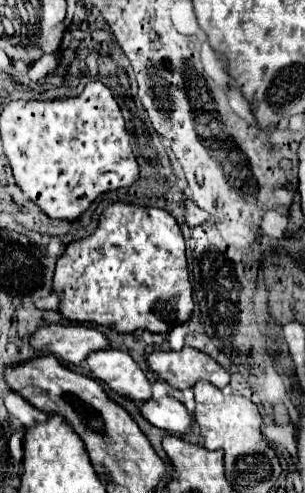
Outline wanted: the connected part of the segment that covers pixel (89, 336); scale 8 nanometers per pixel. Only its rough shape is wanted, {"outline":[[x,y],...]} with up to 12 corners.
{"outline":[[84,324],[42,326],[30,344],[64,364],[110,348],[100,330]]}

